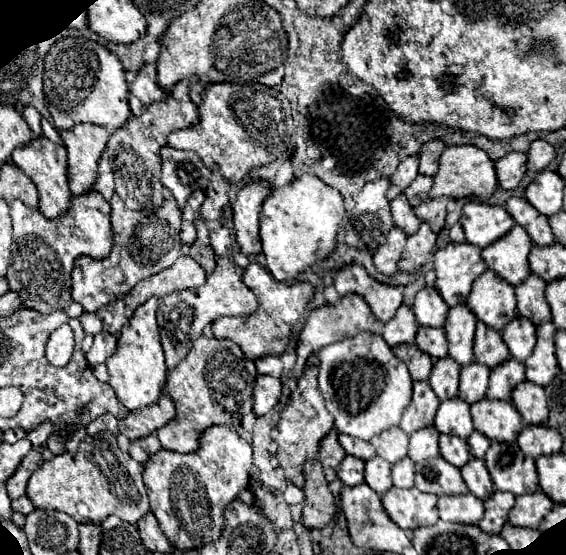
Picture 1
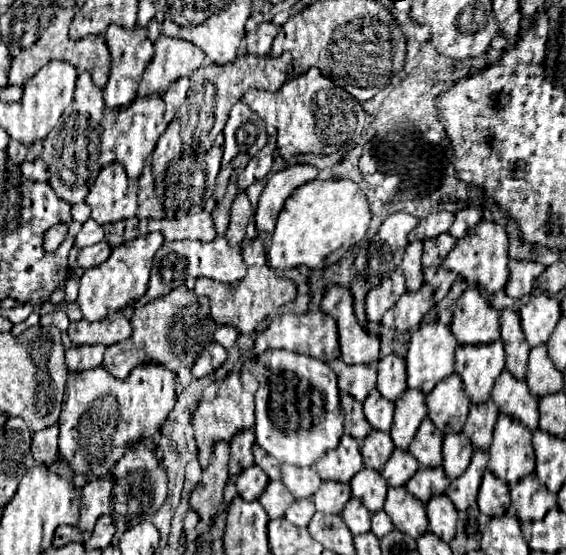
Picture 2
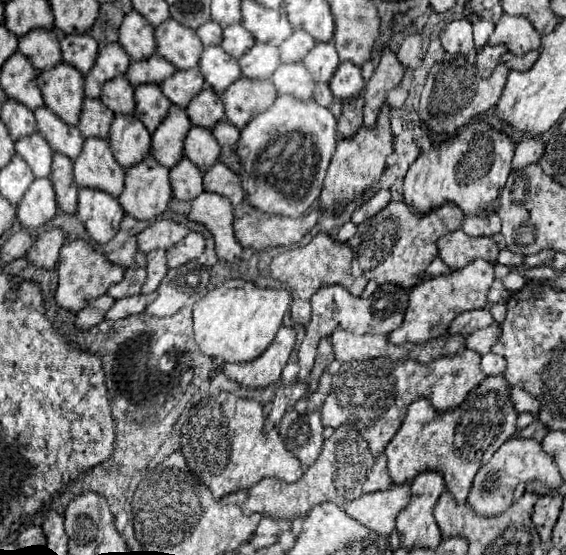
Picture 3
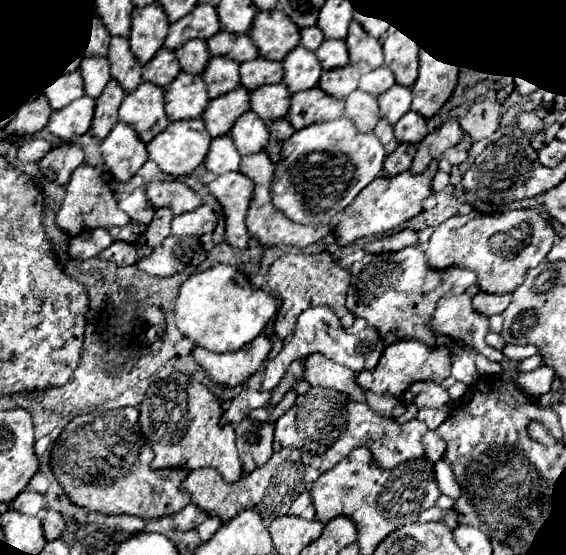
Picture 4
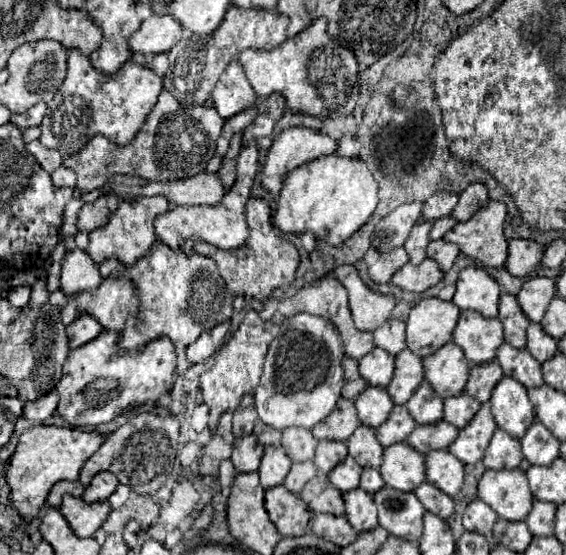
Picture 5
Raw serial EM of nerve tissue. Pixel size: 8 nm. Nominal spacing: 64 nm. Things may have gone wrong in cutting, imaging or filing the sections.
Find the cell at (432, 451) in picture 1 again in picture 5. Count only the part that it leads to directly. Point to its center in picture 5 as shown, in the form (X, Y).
(329, 453)

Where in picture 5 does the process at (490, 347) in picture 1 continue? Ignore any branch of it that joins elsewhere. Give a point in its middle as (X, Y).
(427, 406)

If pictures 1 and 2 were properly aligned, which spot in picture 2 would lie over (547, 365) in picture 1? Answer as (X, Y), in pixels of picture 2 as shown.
(468, 495)

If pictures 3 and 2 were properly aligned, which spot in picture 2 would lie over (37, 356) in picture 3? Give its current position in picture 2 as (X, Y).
(522, 174)

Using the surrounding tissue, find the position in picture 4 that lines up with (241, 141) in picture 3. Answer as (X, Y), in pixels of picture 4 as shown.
(293, 139)

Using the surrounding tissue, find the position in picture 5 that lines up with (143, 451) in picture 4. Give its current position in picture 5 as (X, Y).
(335, 33)

